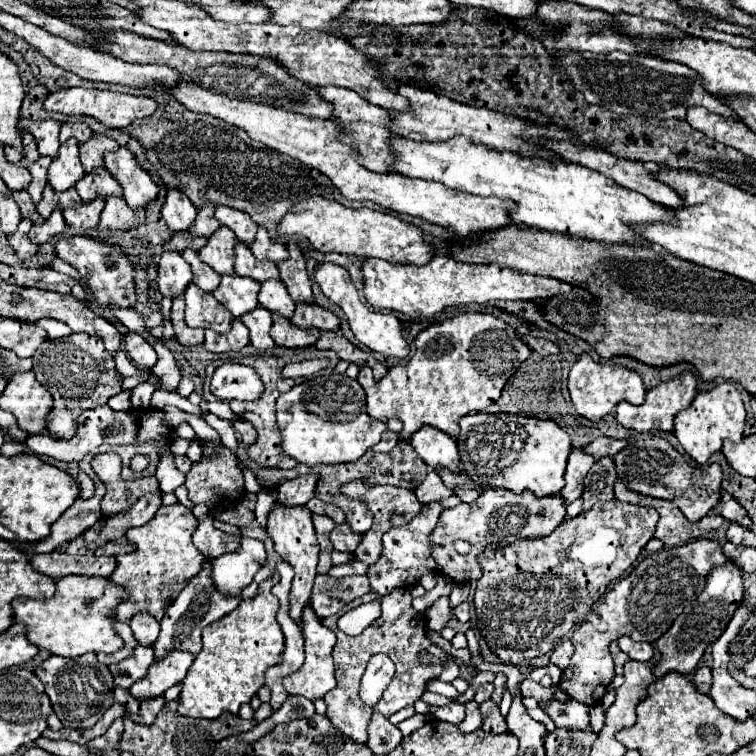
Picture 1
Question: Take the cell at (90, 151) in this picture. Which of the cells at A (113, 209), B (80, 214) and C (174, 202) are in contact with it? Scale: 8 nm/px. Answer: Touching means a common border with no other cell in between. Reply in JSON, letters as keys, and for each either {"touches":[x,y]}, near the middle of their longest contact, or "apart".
{"A":"apart","B":"apart","C":"apart"}

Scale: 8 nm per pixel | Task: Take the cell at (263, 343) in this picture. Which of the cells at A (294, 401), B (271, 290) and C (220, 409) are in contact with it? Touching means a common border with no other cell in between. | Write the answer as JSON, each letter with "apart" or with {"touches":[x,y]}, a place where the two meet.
{"A":"apart","B":{"touches":[266,308]},"C":"apart"}

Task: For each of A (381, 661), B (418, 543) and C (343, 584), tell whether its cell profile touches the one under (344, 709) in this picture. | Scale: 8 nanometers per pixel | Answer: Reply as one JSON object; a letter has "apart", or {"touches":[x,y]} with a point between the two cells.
{"A":{"touches":[388,683]},"B":{"touches":[390,591]},"C":{"touches":[345,605]}}

